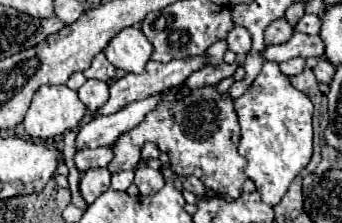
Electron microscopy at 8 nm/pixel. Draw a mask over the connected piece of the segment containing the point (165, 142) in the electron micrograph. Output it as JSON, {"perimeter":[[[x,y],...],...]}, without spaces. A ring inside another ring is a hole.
{"perimeter":[[[201,86],[189,90],[183,98],[177,98],[177,88],[161,92],[161,102],[145,116],[145,120],[133,130],[121,134],[111,146],[113,160],[109,162],[111,172],[133,170],[139,164],[139,154],[145,142],[153,142],[161,152],[169,156],[173,172],[177,176],[195,176],[209,190],[239,198],[245,182],[247,160],[237,154],[239,144],[239,120],[233,108],[233,98],[219,92],[215,86]],[[175,110],[175,112],[173,112]]]}

